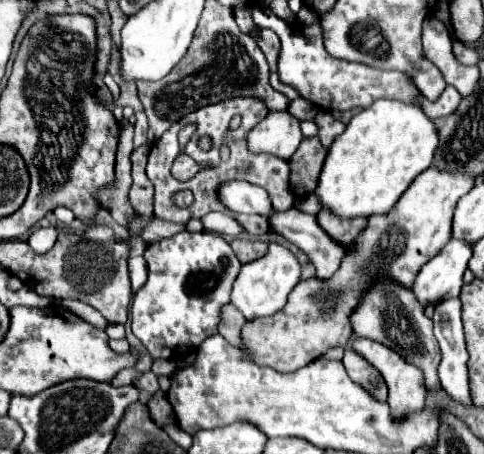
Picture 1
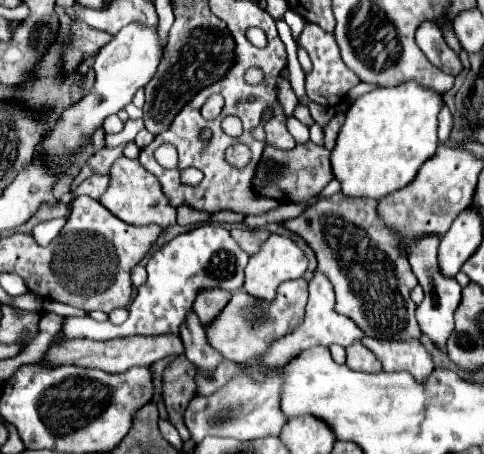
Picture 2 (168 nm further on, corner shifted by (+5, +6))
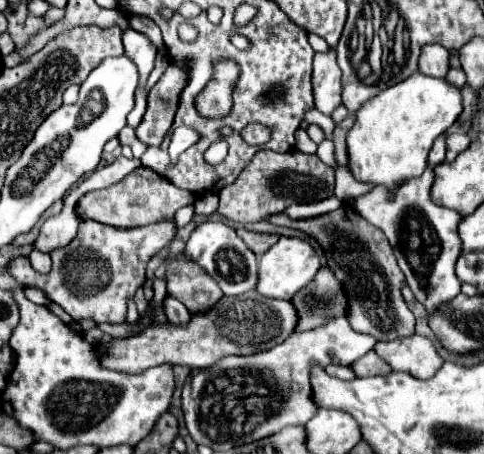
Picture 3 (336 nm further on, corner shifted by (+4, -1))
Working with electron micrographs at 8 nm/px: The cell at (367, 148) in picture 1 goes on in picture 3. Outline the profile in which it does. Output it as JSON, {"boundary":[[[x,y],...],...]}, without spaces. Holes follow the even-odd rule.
{"boundary":[[[414,73],[374,99],[368,99],[358,111],[348,131],[348,171],[360,183],[384,185],[390,193],[394,187],[422,175],[428,167],[428,153],[434,139],[444,133],[460,115],[460,91],[444,79]]]}

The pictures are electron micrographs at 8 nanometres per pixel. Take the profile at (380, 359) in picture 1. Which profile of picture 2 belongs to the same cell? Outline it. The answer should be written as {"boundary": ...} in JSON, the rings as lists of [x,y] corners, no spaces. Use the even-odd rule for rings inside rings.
{"boundary":[[[361,340],[383,364],[385,372],[401,372],[407,370],[415,380],[425,380],[429,372],[433,372],[433,358],[421,344],[421,340]]]}

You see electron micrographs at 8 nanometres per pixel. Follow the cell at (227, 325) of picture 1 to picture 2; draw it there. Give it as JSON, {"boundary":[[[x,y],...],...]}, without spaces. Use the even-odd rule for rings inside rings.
{"boundary":[[[209,288],[209,290],[199,290],[193,302],[193,312],[199,316],[201,324],[209,324],[209,320],[213,320],[221,308],[225,308],[225,304],[229,302],[231,292],[225,292],[221,288]]]}

